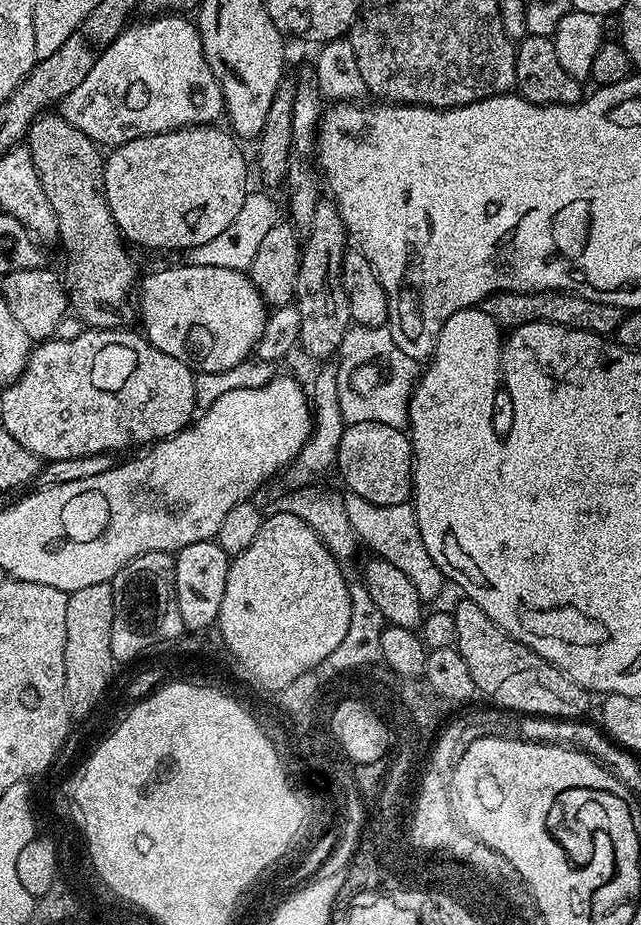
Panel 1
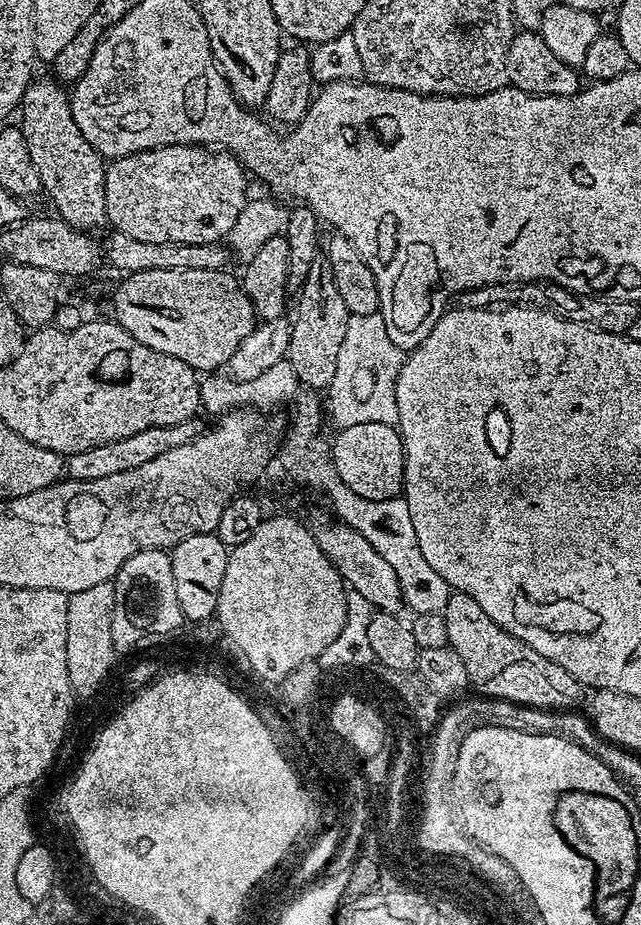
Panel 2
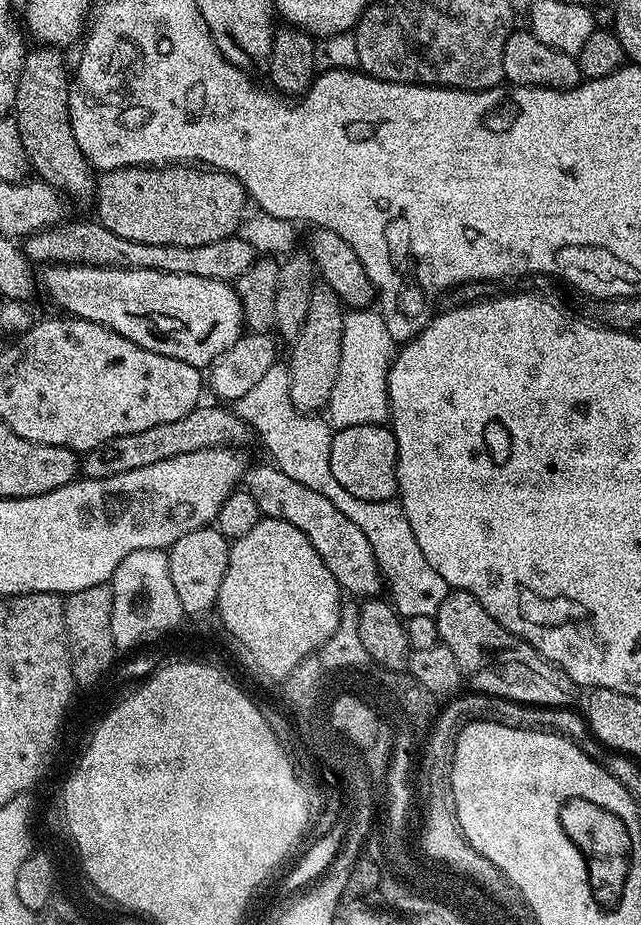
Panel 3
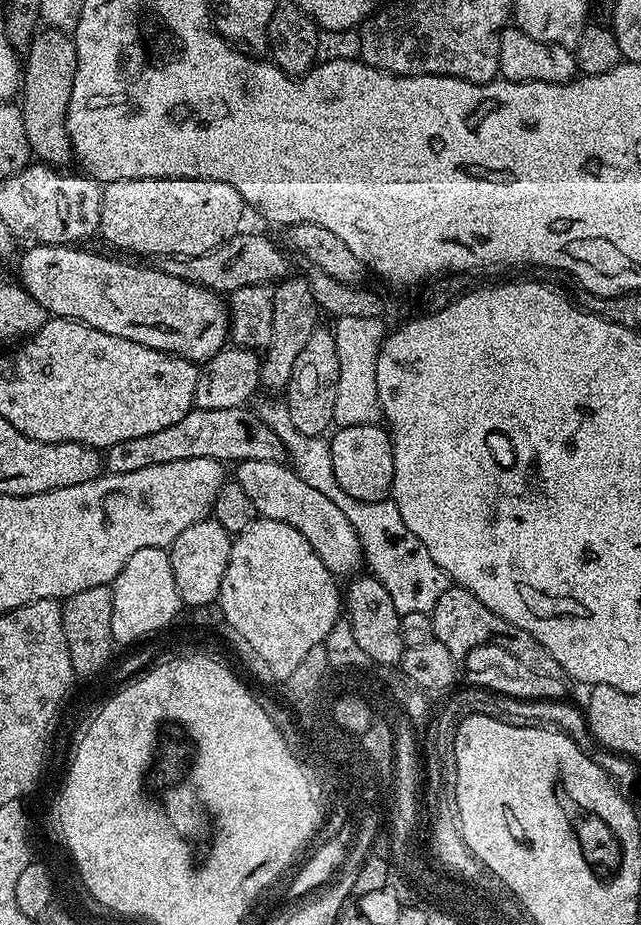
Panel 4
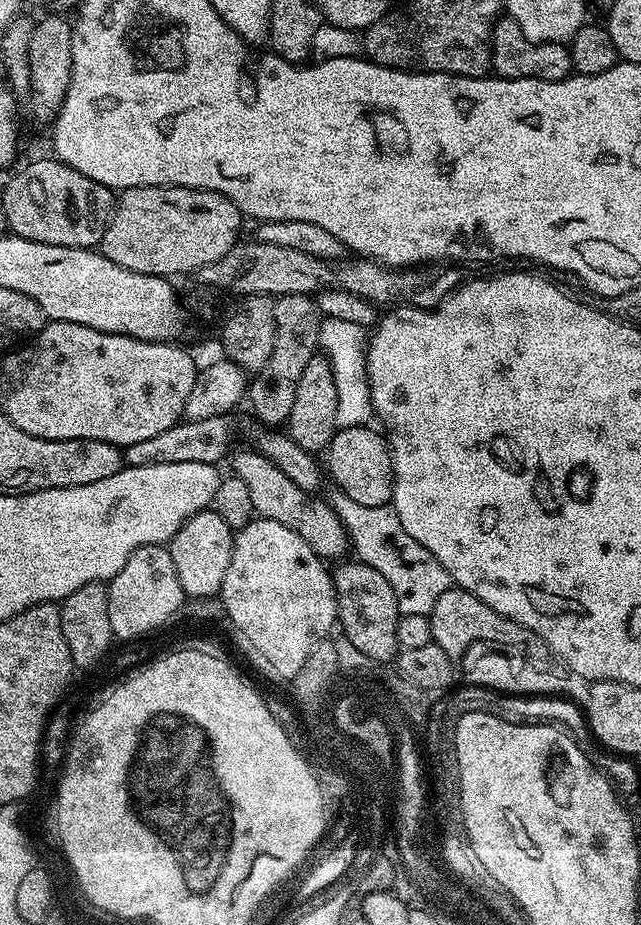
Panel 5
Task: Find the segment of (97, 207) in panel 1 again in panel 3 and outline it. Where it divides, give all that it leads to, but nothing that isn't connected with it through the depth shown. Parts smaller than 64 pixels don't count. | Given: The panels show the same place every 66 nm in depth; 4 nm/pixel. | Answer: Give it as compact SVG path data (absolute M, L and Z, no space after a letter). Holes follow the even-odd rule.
M36 46L25 55L16 87L14 119L18 134L22 134L22 146L26 146L31 171L65 197L84 200L95 193L98 180L92 163L78 146L78 138L74 138L70 68L64 65L64 55L61 49L47 46Z

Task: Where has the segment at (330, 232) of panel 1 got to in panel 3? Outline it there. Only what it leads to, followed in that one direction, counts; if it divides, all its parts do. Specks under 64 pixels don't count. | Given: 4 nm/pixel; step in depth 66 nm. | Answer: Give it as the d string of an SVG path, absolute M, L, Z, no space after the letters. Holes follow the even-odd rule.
M316 286L310 298L310 314L303 323L302 330L292 342L292 352L288 369L291 380L291 401L297 409L310 414L323 409L333 392L341 365L342 326L345 309L334 290L327 286Z

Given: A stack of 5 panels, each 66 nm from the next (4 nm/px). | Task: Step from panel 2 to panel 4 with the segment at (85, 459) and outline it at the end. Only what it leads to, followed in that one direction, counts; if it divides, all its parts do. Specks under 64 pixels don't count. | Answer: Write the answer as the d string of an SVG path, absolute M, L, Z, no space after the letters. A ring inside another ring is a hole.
M193 407L191 412L174 426L166 426L166 430L154 430L154 434L142 434L142 438L126 438L126 442L118 442L110 446L102 456L102 464L111 474L134 474L134 470L146 470L146 466L162 466L162 462L182 462L194 458L210 458L221 462L239 462L242 460L257 460L258 462L285 463L288 460L286 446L266 422L251 407L231 408L230 410L206 410Z

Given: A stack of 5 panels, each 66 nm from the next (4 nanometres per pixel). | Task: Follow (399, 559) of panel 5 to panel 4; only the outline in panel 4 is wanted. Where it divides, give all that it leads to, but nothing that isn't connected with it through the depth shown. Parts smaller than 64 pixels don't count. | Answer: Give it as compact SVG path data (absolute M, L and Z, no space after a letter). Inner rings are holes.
M268 398L258 407L258 414L274 434L282 440L282 446L286 446L290 467L302 478L302 482L314 486L321 494L326 494L346 518L350 518L350 526L354 526L354 534L358 534L358 542L364 551L364 562L367 571L375 576L382 586L386 586L386 594L394 602L394 610L398 610L401 616L406 614L429 614L434 610L438 598L450 586L448 575L442 571L430 558L430 550L410 534L410 526L402 522L402 514L398 514L398 506L390 498L378 502L358 502L358 498L350 498L342 486L334 478L334 466L332 465L332 445L323 435L307 436L298 432L297 427L290 420L290 411L284 402L276 398Z

